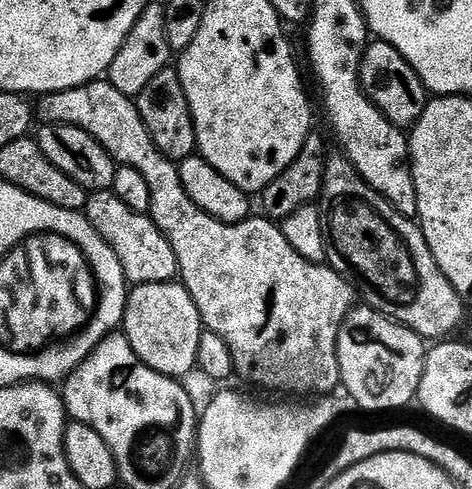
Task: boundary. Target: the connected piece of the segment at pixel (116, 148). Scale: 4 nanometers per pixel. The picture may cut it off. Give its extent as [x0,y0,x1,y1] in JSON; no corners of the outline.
[39,78,355,398]

